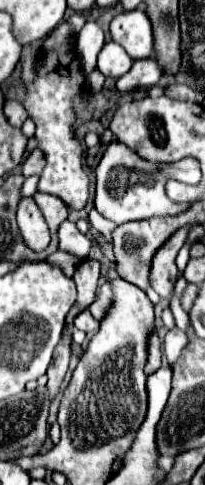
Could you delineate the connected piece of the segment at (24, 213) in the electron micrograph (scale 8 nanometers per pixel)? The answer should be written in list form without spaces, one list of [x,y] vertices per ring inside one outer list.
[[[21,199],[19,211],[17,211],[17,223],[21,229],[21,235],[33,251],[43,251],[49,245],[49,229],[45,225],[45,219],[35,205],[33,199]]]

